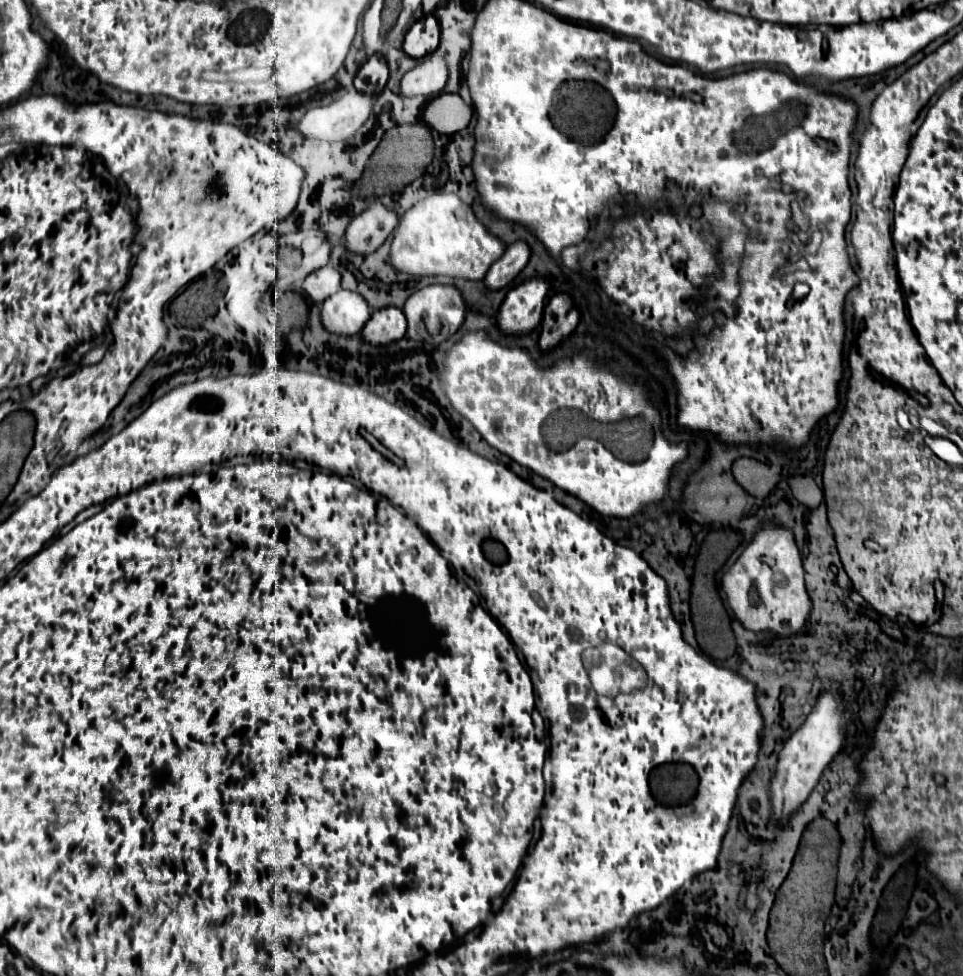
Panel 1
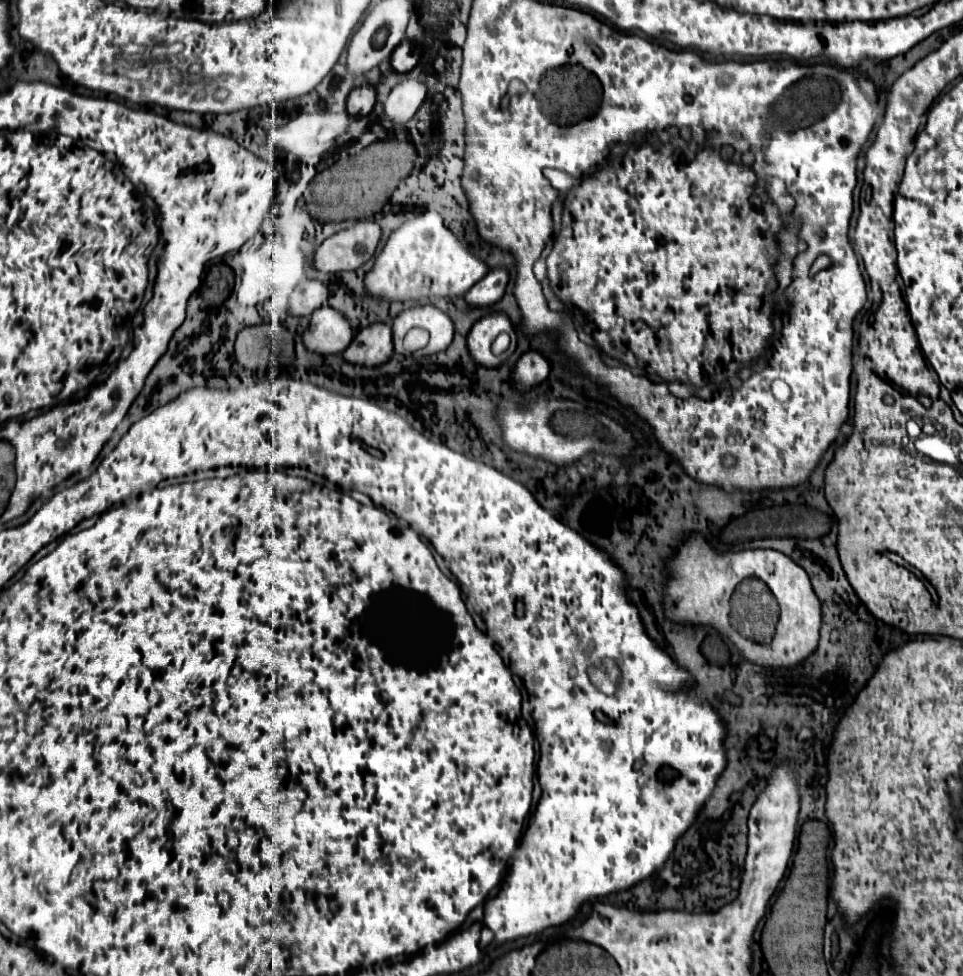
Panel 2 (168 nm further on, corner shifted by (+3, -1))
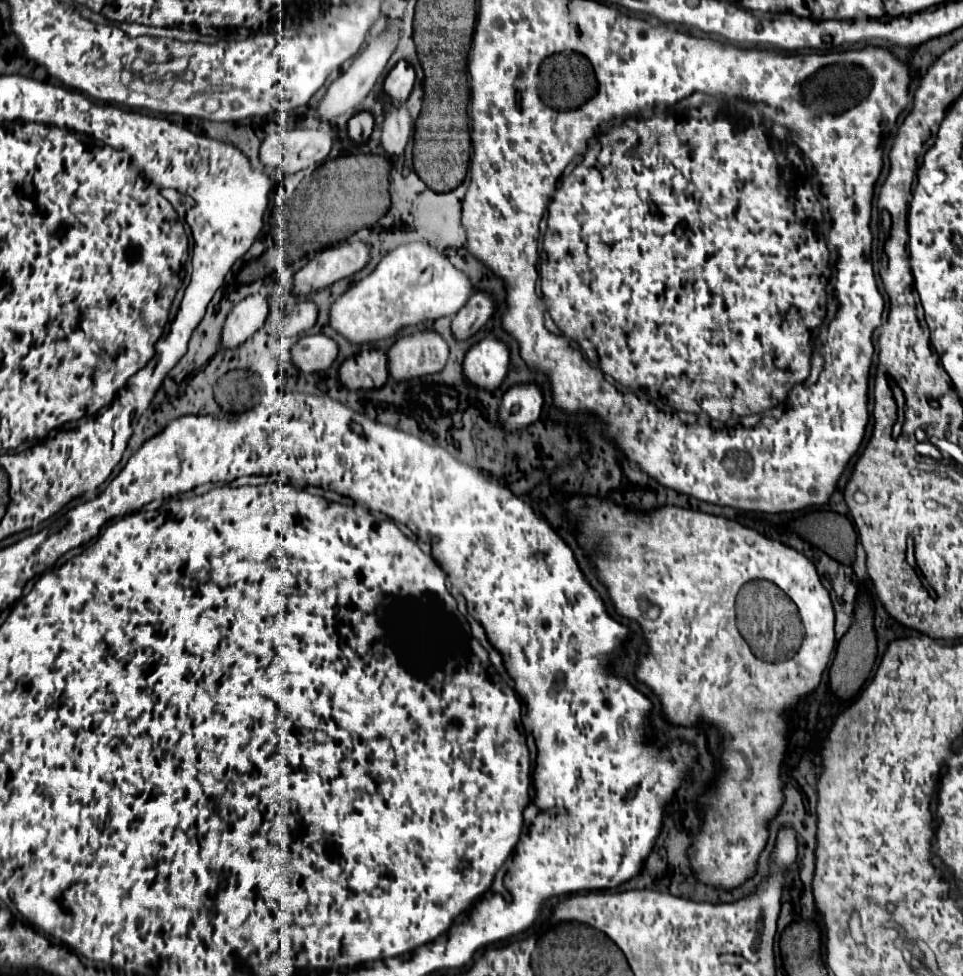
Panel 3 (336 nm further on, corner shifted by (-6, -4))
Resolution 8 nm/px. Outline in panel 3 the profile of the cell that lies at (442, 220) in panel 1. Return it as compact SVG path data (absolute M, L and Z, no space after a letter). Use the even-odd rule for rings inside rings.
M429 241L399 245L381 259L371 275L349 287L331 307L331 327L353 343L377 341L393 335L401 327L455 315L473 293L471 279L457 269L443 251ZM417 295L417 311L415 311Z

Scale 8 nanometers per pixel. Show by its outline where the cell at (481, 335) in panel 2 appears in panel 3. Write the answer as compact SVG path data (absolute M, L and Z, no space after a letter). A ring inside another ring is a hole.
M485 337L475 343L465 357L465 377L483 389L495 389L501 385L509 369L509 347L497 337Z

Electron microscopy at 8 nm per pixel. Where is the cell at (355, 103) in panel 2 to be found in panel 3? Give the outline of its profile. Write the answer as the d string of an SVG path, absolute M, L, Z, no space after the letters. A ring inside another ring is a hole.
M359 111L349 119L349 137L355 143L367 141L371 131L373 131L373 115L369 111Z

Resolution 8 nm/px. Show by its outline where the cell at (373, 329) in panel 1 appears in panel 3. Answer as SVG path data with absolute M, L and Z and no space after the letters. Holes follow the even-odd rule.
M365 349L359 355L355 355L355 359L345 359L339 371L345 387L383 387L383 383L387 383L389 379L387 353L383 349Z

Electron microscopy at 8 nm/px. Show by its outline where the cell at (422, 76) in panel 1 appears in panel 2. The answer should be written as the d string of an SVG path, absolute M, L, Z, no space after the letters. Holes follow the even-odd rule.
M416 78L402 80L386 98L384 112L394 124L406 124L426 100L426 86Z

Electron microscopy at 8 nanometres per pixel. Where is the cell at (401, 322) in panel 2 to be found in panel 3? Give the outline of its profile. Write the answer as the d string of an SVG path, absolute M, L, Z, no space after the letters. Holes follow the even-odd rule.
M425 329L399 337L387 355L389 375L397 381L407 381L441 371L449 359L449 345L437 331Z

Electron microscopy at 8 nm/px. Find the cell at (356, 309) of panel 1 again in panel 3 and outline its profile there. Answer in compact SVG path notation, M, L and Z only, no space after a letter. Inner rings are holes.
M321 333L299 339L291 349L295 365L307 373L329 369L331 363L337 359L337 353L339 345L331 337Z

